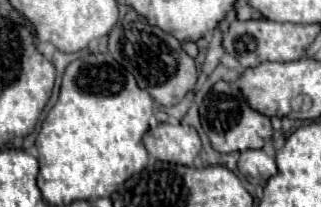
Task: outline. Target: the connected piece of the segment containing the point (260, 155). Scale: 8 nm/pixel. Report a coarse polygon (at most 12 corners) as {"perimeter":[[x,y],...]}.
{"perimeter":[[263,149],[239,157],[239,173],[253,185],[265,185],[277,165]]}

